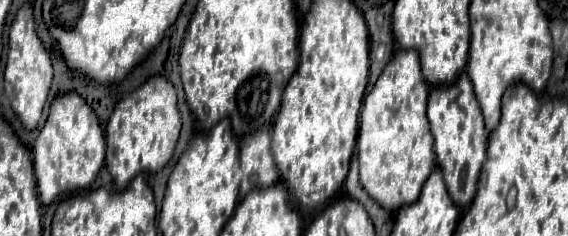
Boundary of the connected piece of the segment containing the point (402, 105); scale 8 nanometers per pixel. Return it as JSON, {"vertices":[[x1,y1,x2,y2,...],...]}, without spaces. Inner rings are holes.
{"vertices":[[396,50,362,104,358,136,360,182,366,192,390,212,412,204,436,166,426,118,428,92,430,86,422,76,418,50]]}

